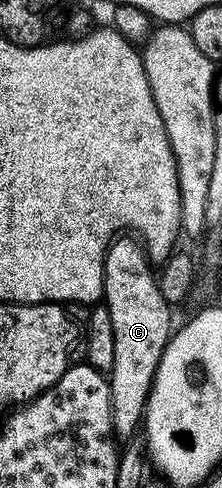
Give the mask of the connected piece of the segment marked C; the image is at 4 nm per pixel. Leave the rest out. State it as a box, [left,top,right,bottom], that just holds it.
[102,235,174,439]

